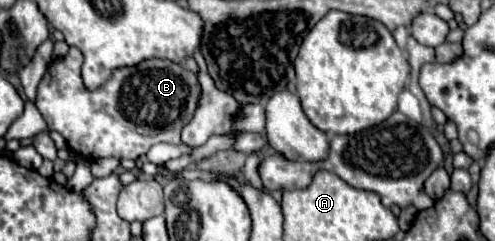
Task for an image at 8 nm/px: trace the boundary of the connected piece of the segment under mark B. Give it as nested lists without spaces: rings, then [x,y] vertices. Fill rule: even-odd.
[[[71,47],[63,59],[51,61],[37,87],[35,99],[35,105],[41,111],[47,127],[61,133],[71,151],[89,161],[103,157],[137,159],[139,155],[145,155],[155,143],[181,143],[181,129],[193,119],[193,113],[197,111],[201,99],[201,85],[195,71],[187,71],[183,65],[169,59],[145,59],[133,67],[119,67],[101,87],[89,91],[85,89],[81,79],[81,65],[83,53],[77,47]]]

